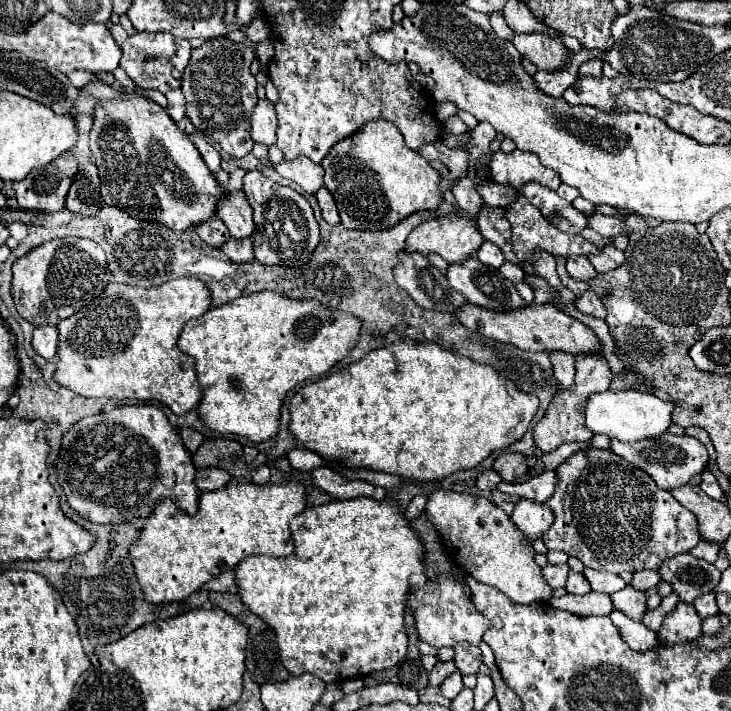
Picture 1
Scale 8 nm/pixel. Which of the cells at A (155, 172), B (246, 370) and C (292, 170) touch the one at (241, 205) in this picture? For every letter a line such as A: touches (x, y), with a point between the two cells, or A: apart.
A: touches (218, 201)
B: apart
C: apart

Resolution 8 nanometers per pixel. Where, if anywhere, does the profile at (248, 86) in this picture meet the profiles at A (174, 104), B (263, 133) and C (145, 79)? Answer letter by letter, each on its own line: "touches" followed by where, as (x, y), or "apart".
A: touches (184, 100)
B: touches (249, 122)
C: touches (184, 67)

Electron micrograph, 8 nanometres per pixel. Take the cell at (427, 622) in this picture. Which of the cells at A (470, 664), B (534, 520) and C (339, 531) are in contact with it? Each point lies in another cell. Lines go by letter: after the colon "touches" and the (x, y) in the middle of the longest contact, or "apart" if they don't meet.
A: touches (466, 642)
B: apart
C: touches (413, 593)

